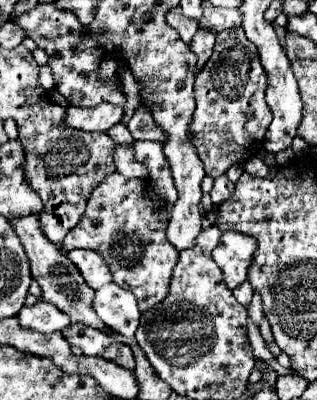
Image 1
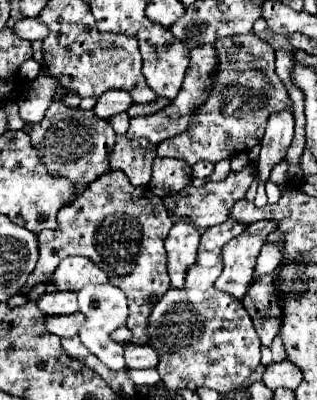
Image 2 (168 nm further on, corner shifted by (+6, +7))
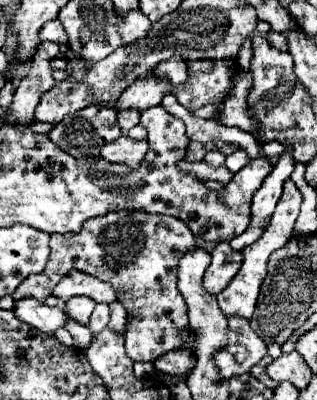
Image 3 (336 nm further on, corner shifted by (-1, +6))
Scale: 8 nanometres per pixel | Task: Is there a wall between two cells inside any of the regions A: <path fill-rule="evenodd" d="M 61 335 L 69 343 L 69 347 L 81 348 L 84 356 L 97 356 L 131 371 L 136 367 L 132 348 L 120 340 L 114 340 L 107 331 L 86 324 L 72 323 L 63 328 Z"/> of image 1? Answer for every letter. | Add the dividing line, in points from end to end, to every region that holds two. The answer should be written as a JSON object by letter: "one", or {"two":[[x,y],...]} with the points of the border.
{"A":"one"}

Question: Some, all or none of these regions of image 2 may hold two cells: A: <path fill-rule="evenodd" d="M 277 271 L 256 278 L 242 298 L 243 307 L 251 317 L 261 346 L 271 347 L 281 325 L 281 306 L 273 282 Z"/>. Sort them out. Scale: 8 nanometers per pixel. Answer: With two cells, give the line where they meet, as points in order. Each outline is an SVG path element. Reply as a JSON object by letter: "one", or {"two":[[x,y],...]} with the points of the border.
{"A":"one"}

